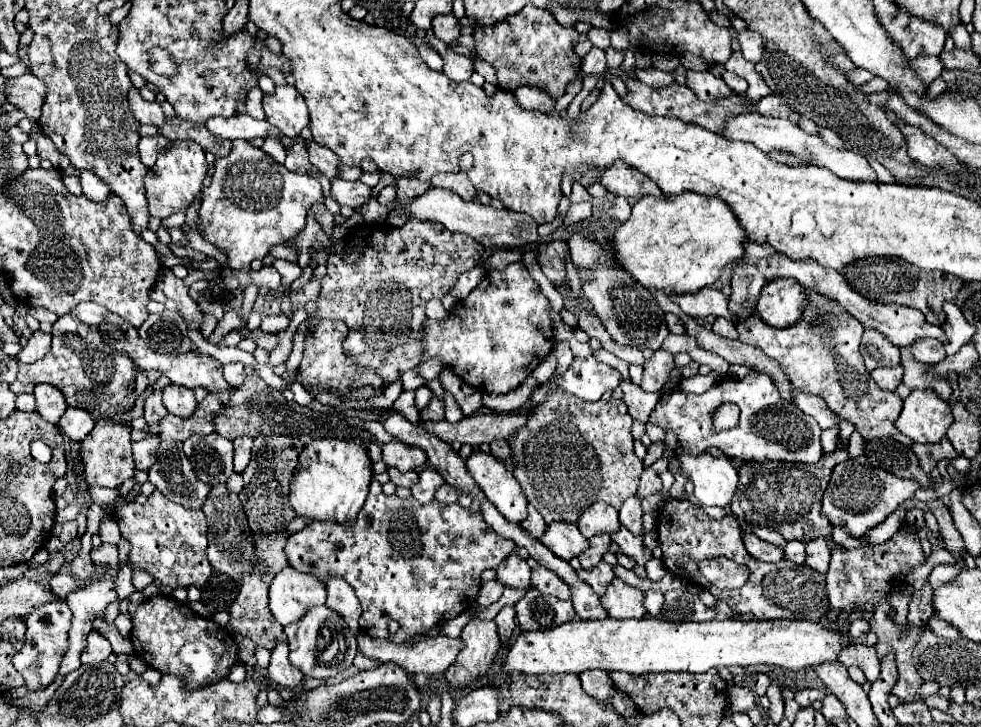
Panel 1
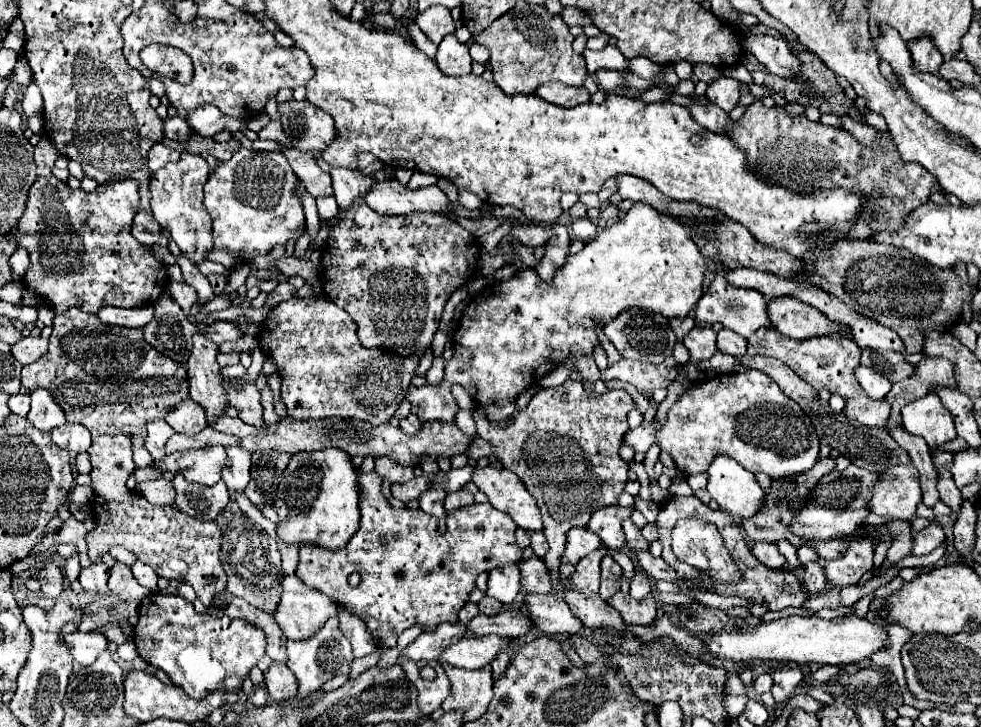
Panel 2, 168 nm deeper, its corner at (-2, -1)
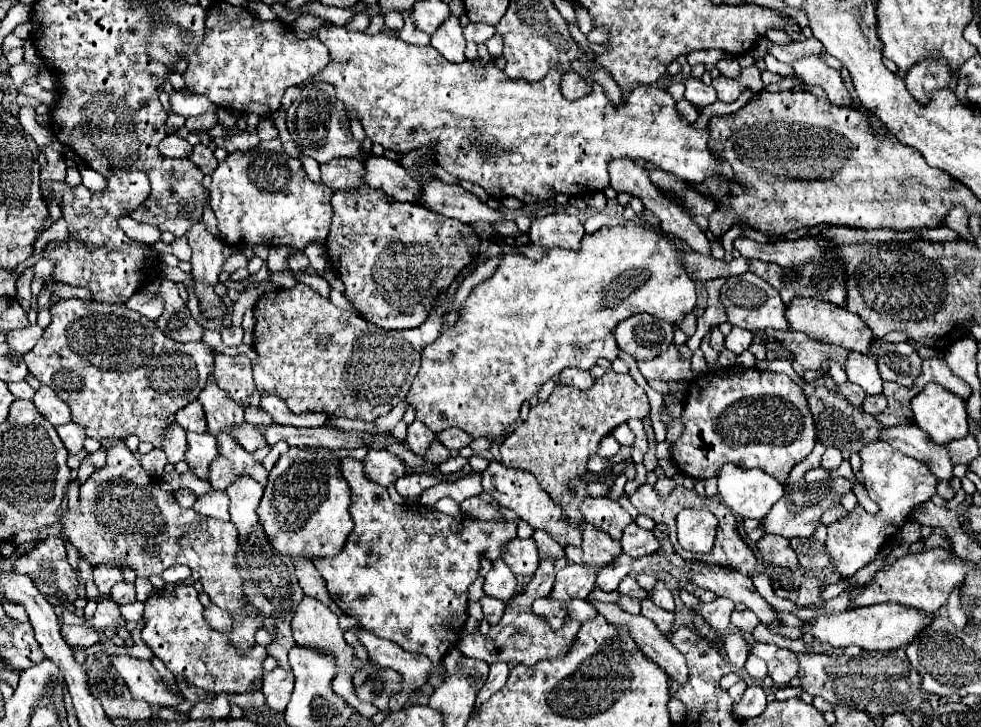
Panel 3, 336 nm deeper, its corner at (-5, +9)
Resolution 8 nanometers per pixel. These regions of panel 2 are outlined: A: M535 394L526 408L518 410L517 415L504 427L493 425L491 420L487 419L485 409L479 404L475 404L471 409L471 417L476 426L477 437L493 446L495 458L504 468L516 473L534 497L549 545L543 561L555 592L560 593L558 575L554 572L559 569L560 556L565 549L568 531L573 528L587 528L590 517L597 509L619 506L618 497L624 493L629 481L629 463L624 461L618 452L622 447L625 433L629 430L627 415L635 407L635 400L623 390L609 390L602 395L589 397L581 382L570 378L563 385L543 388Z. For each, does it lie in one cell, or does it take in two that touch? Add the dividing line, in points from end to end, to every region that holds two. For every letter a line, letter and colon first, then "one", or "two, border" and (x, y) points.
A: one

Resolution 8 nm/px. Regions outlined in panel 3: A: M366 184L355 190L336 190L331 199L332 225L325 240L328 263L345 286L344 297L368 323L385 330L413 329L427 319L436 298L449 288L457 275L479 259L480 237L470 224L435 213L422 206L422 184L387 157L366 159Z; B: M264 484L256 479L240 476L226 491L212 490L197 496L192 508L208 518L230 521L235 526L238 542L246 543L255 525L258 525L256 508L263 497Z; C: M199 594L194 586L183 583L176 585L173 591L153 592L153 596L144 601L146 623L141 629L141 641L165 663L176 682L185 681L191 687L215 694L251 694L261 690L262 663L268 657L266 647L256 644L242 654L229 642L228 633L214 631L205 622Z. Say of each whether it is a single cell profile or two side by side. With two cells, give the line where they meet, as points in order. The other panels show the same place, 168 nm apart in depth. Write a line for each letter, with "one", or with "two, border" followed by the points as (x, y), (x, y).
A: two, border (366, 184), (382, 190), (399, 201), (420, 203)
B: two, border (226, 491), (229, 500), (230, 520)
C: one

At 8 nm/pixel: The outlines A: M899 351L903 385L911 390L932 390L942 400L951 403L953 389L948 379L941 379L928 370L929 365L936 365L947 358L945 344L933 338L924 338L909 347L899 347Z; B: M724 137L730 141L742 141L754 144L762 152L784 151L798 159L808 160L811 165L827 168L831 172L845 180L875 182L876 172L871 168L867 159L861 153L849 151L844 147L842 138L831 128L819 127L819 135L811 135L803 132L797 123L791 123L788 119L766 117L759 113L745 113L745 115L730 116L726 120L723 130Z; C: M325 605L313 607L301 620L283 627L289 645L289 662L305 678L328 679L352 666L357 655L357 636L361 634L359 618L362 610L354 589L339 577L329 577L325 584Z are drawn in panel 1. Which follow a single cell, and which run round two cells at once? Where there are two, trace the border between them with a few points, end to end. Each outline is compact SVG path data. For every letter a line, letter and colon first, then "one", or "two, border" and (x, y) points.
A: two, border (909, 347), (910, 353), (919, 362), (923, 362), (927, 366)
B: two, border (819, 134), (819, 137), (829, 145), (845, 149)
C: two, border (324, 605), (332, 609), (356, 637)

